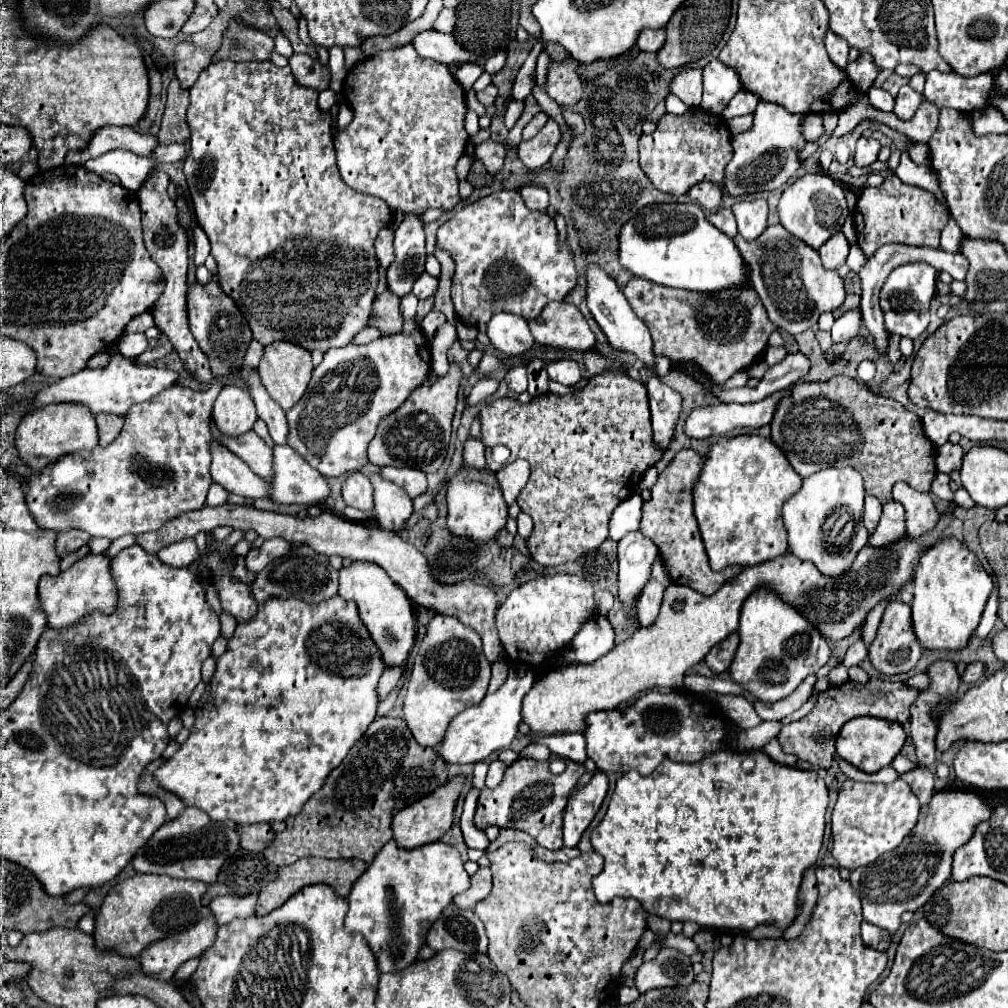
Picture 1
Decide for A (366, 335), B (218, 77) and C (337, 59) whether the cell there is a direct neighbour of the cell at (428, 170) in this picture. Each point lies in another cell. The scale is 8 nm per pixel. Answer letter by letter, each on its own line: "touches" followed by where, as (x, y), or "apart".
A: apart
B: touches (348, 184)
C: touches (344, 81)

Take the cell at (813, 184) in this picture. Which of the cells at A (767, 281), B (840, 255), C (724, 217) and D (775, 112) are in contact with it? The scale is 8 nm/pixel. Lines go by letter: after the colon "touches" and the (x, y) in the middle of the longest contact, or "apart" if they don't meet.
A: touches (797, 237)
B: touches (827, 240)
C: apart
D: touches (790, 181)

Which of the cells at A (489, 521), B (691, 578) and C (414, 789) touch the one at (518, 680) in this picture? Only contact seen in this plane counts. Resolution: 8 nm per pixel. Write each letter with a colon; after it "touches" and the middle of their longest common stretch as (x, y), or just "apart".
A: apart
B: apart
C: touches (440, 757)

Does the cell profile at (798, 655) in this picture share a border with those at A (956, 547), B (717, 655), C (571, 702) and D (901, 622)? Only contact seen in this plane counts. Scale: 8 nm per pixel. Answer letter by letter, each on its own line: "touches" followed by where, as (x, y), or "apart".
A: apart
B: touches (735, 651)
C: touches (790, 606)
D: apart

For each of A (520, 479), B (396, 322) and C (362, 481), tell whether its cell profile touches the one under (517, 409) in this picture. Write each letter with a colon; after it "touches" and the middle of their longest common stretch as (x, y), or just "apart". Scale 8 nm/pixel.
A: touches (529, 473)
B: apart
C: apart

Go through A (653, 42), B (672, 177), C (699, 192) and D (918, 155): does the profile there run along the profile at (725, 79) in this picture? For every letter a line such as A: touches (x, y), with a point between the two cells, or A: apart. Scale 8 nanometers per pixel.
A: apart
B: touches (709, 112)
C: apart
D: apart

